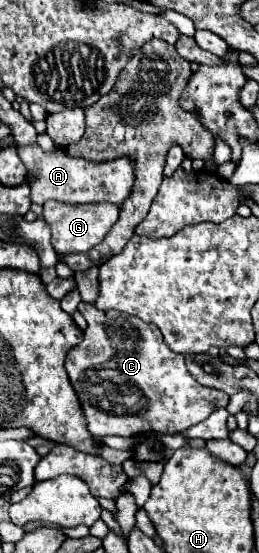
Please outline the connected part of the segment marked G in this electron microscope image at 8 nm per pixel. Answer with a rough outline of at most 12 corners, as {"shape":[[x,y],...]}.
{"shape":[[44,204],[54,250],[86,252],[116,224],[118,206]]}

